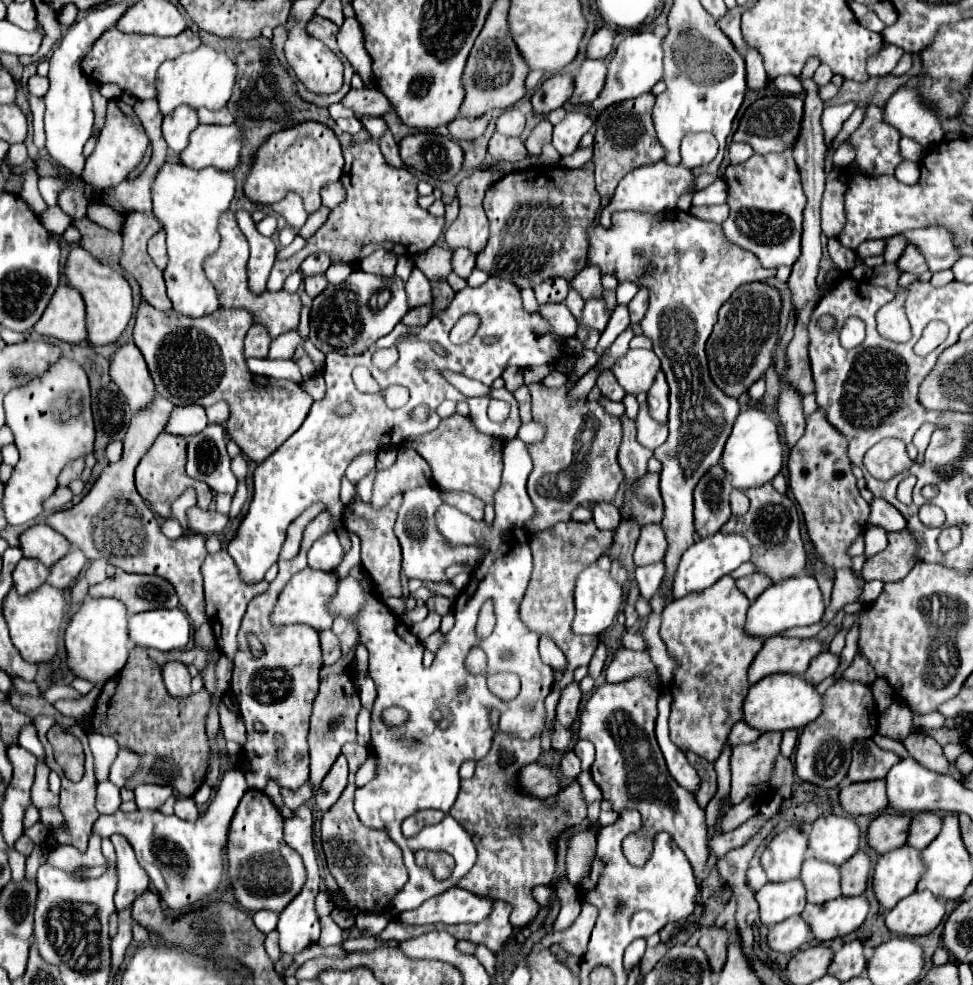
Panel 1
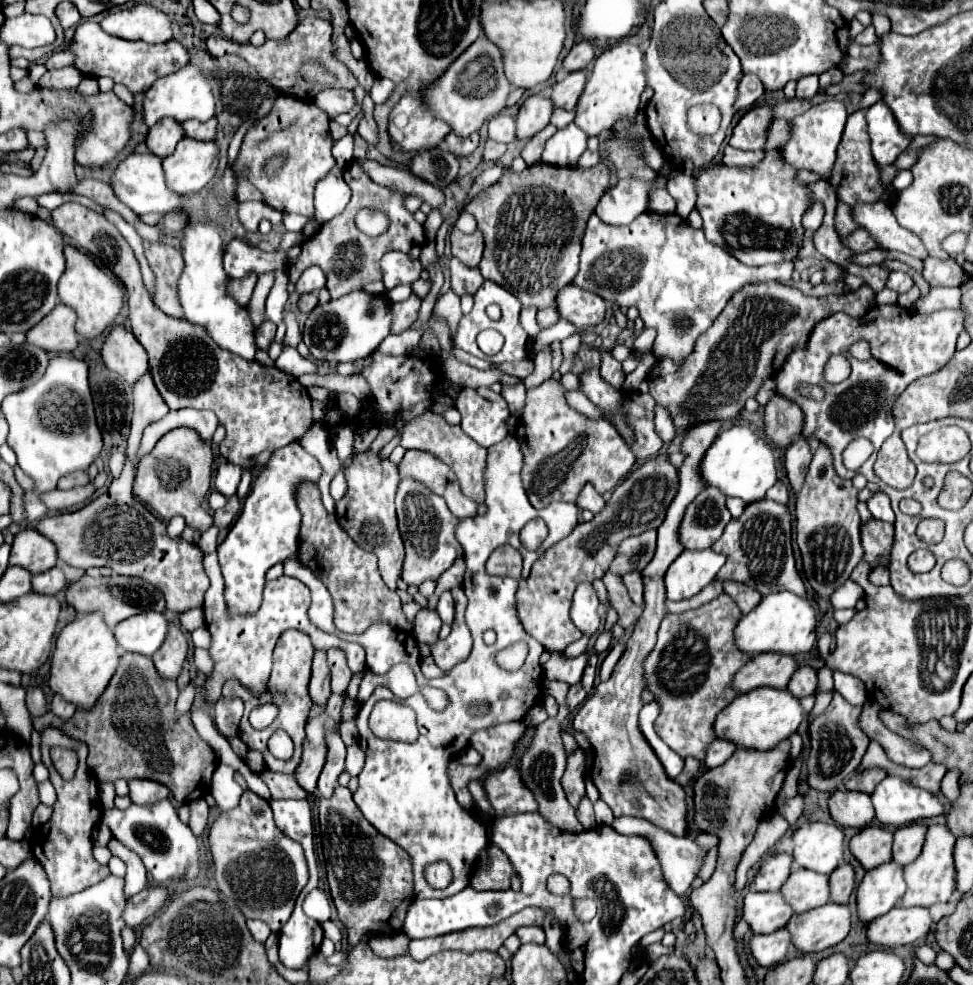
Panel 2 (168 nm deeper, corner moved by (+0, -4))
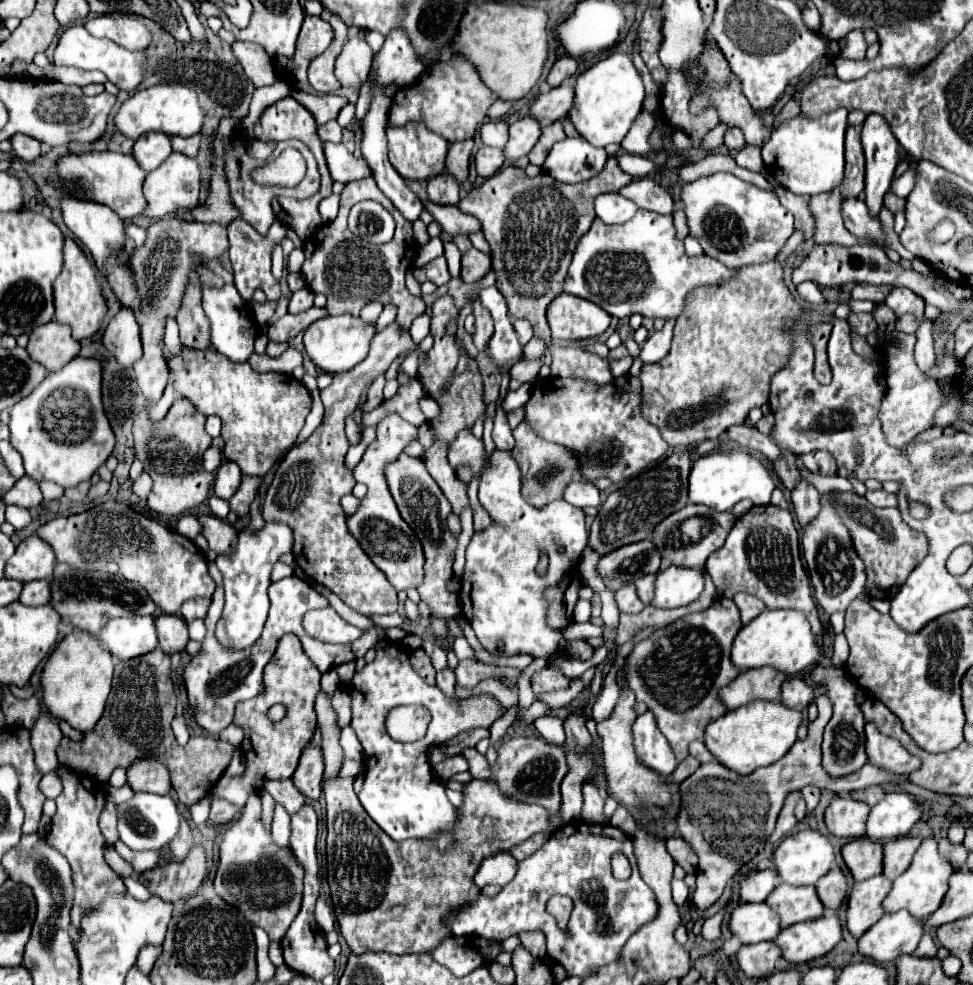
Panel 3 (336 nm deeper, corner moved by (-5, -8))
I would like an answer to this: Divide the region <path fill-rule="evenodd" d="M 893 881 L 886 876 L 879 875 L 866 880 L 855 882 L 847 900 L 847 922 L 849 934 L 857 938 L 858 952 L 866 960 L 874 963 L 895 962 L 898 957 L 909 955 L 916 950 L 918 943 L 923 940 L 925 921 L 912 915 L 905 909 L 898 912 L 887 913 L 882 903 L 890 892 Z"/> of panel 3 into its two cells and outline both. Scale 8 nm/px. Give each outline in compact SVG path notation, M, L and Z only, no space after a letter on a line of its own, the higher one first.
M879 875L855 882L847 900L847 922L849 934L859 939L862 934L887 914L882 903L890 892L893 881Z
M905 909L887 913L857 939L858 952L874 963L895 962L898 957L909 955L923 940L925 921Z

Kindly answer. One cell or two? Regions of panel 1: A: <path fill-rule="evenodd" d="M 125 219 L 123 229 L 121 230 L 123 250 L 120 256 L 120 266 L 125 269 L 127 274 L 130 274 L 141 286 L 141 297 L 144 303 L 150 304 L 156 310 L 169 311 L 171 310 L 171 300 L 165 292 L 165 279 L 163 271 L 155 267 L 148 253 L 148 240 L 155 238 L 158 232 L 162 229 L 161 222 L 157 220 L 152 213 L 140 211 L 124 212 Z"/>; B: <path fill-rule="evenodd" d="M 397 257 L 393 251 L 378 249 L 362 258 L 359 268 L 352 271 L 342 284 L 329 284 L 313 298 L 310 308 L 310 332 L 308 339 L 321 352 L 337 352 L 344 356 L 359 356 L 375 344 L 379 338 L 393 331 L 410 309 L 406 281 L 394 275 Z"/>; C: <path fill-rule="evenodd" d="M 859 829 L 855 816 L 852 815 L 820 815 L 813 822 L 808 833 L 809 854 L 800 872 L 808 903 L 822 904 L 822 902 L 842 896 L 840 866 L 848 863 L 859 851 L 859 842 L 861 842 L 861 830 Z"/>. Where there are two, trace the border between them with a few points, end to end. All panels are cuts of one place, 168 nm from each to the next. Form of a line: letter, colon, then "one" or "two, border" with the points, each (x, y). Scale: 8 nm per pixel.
A: one
B: two, border (358, 268), (376, 275), (393, 275)
C: two, border (809, 854), (824, 861), (839, 867)

